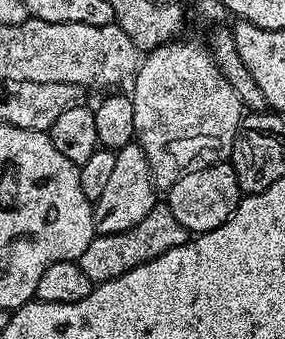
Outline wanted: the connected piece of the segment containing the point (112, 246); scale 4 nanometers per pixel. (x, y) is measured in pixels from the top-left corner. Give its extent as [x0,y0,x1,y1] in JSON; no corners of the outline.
[79,202,190,286]

